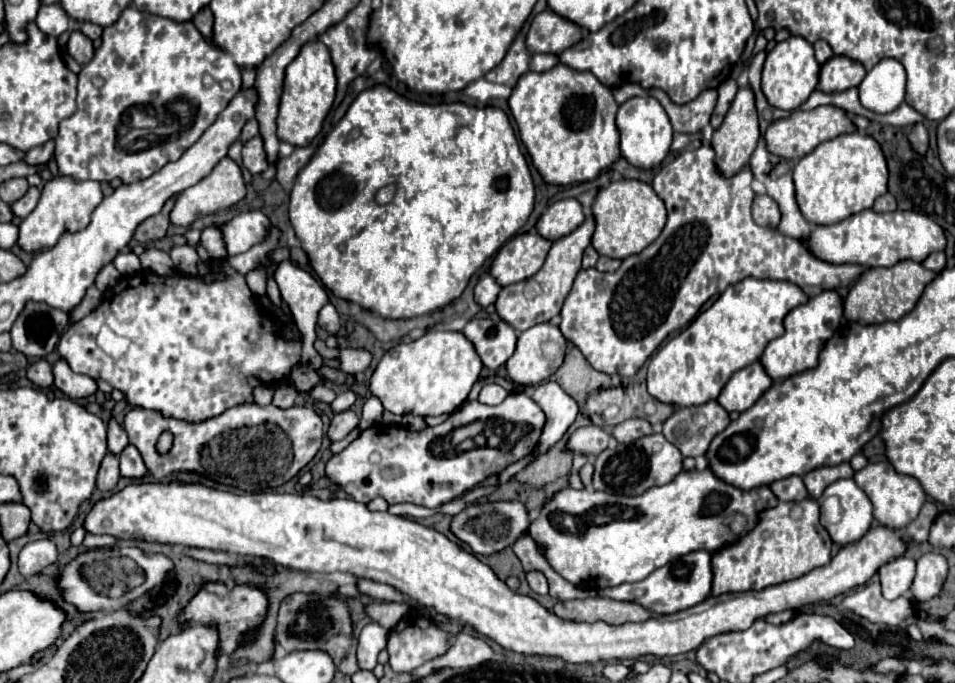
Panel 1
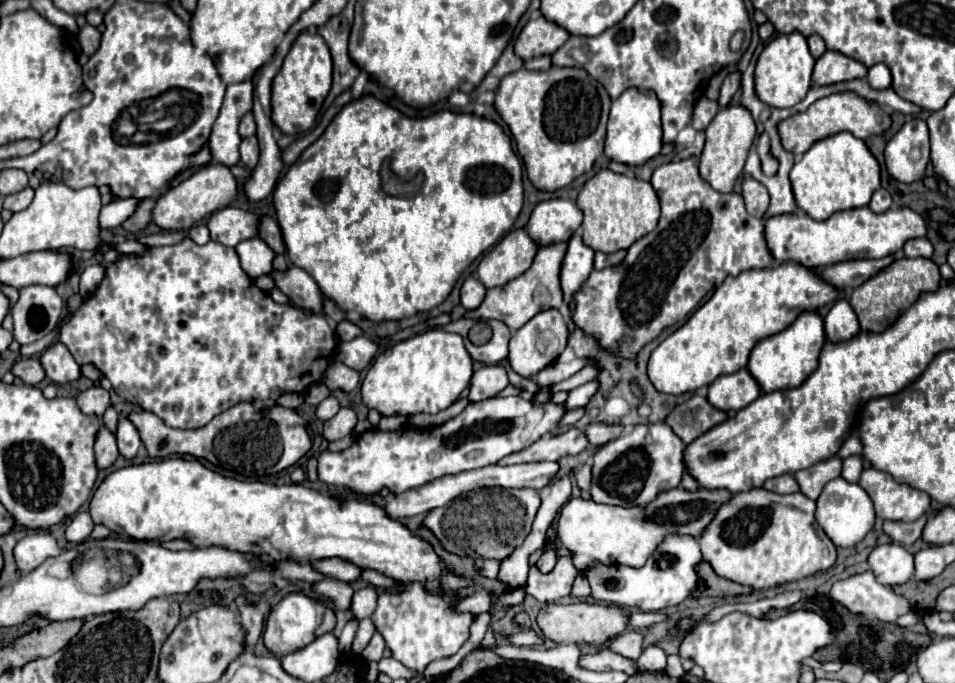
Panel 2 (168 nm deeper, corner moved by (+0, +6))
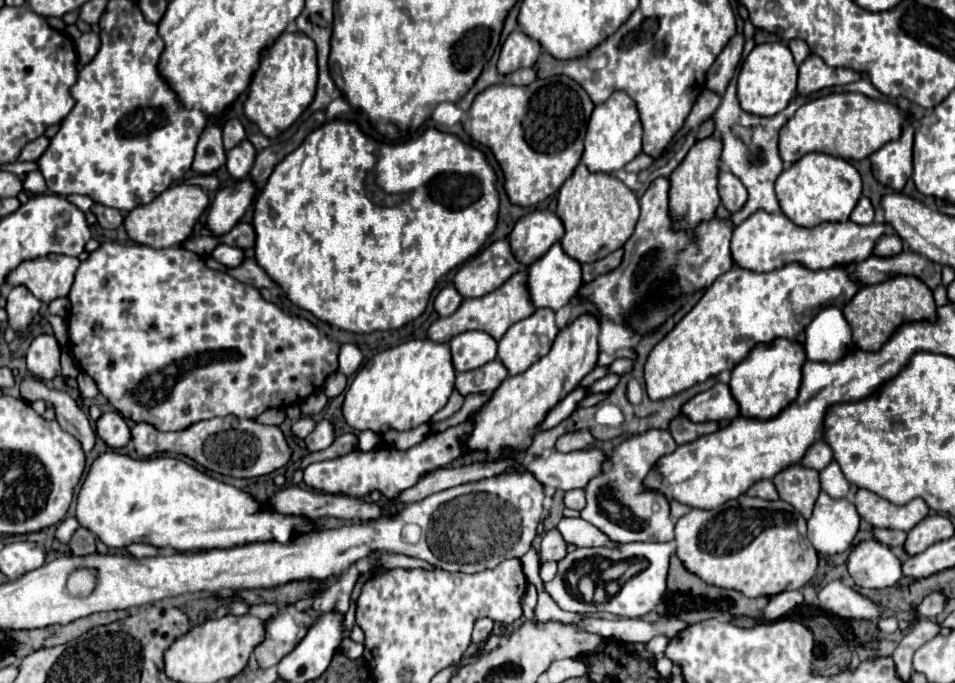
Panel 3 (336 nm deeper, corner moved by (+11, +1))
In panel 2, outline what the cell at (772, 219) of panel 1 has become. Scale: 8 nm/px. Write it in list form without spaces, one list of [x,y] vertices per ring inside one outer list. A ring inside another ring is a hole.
[[[745,176],[745,180],[743,180],[743,198],[745,198],[747,212],[751,216],[755,216],[755,218],[763,218],[765,216],[771,198],[769,198],[767,188],[761,182],[753,180],[751,176]]]

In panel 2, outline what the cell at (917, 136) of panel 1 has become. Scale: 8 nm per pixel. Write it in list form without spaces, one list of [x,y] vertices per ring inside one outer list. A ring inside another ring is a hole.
[[[915,118],[889,140],[885,148],[887,172],[899,182],[923,178],[929,164],[929,130],[927,122]]]

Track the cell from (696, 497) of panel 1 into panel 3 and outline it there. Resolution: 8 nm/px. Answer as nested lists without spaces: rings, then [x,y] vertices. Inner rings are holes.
[[[562,519],[558,523],[558,531],[566,539],[566,543],[574,543],[578,547],[600,547],[600,545],[616,545],[604,537],[594,525],[588,525],[584,519]]]

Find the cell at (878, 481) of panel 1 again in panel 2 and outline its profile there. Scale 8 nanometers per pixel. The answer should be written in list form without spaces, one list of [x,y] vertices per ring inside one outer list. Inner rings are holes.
[[[867,468],[861,474],[859,484],[871,496],[875,514],[883,520],[913,522],[929,510],[929,494],[911,488],[909,484],[897,482],[891,474]]]

